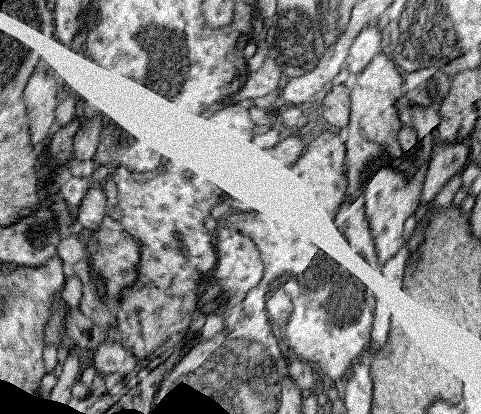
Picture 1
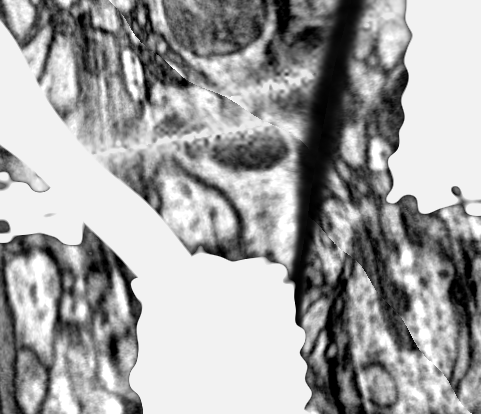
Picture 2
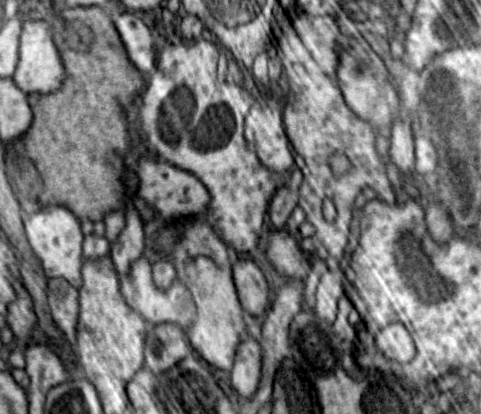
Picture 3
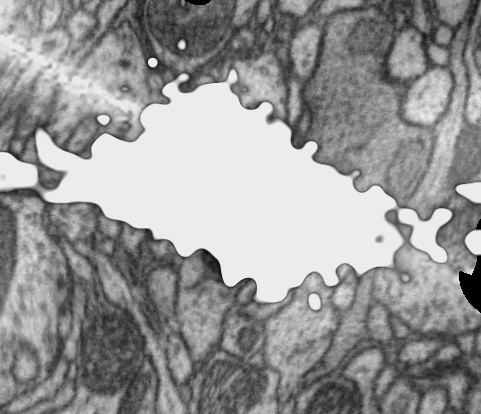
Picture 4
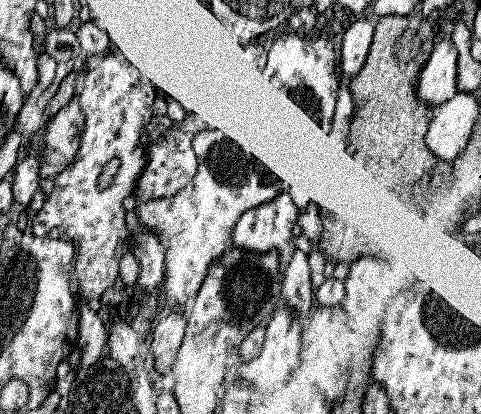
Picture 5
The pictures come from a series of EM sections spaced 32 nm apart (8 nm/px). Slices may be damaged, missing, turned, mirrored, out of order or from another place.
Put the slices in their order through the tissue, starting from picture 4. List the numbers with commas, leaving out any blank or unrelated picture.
4, 5, 1, 2, 3

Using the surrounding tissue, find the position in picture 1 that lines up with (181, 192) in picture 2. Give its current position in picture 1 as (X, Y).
(387, 224)

